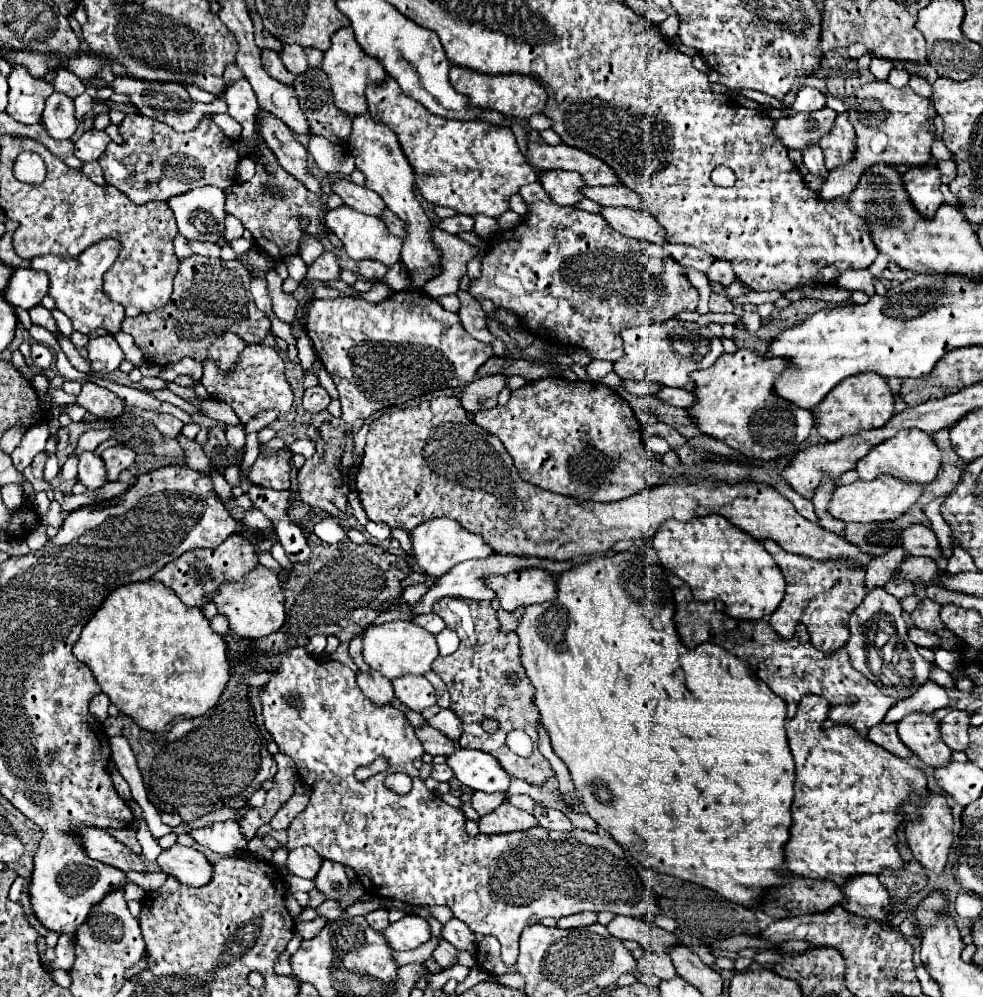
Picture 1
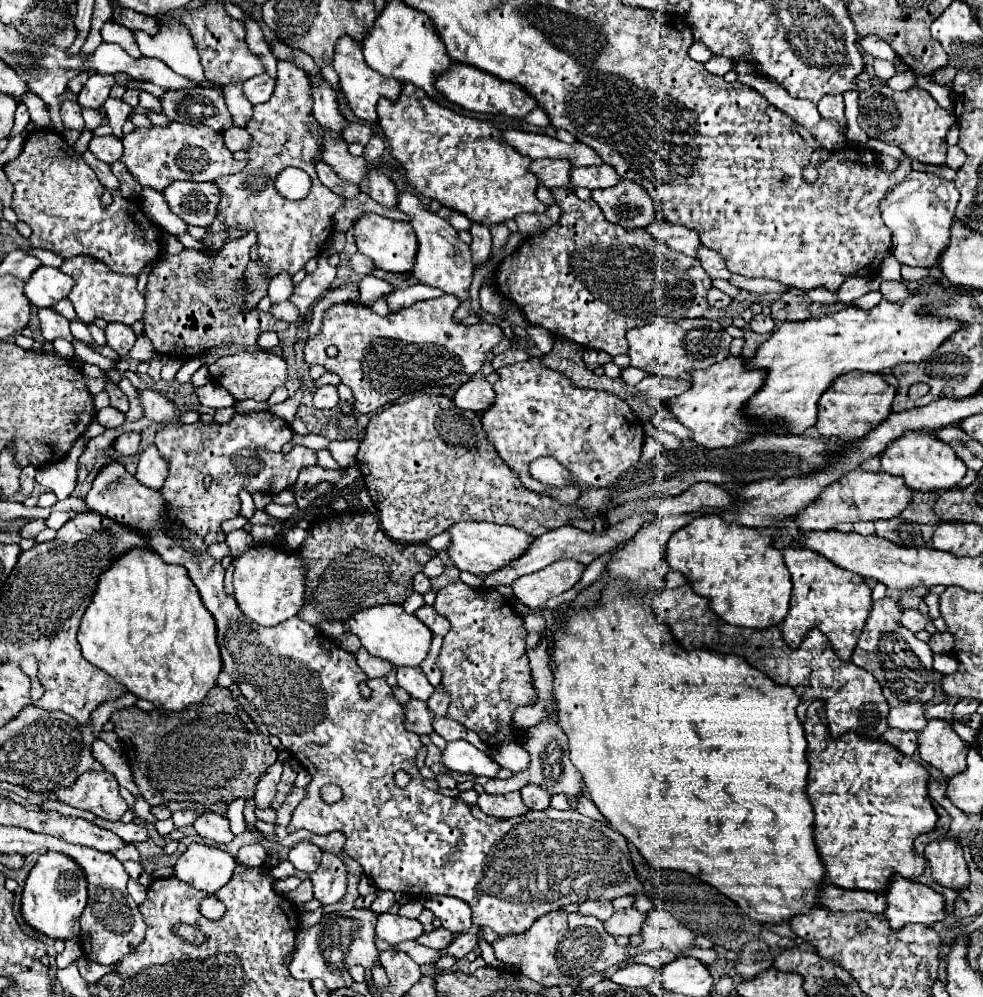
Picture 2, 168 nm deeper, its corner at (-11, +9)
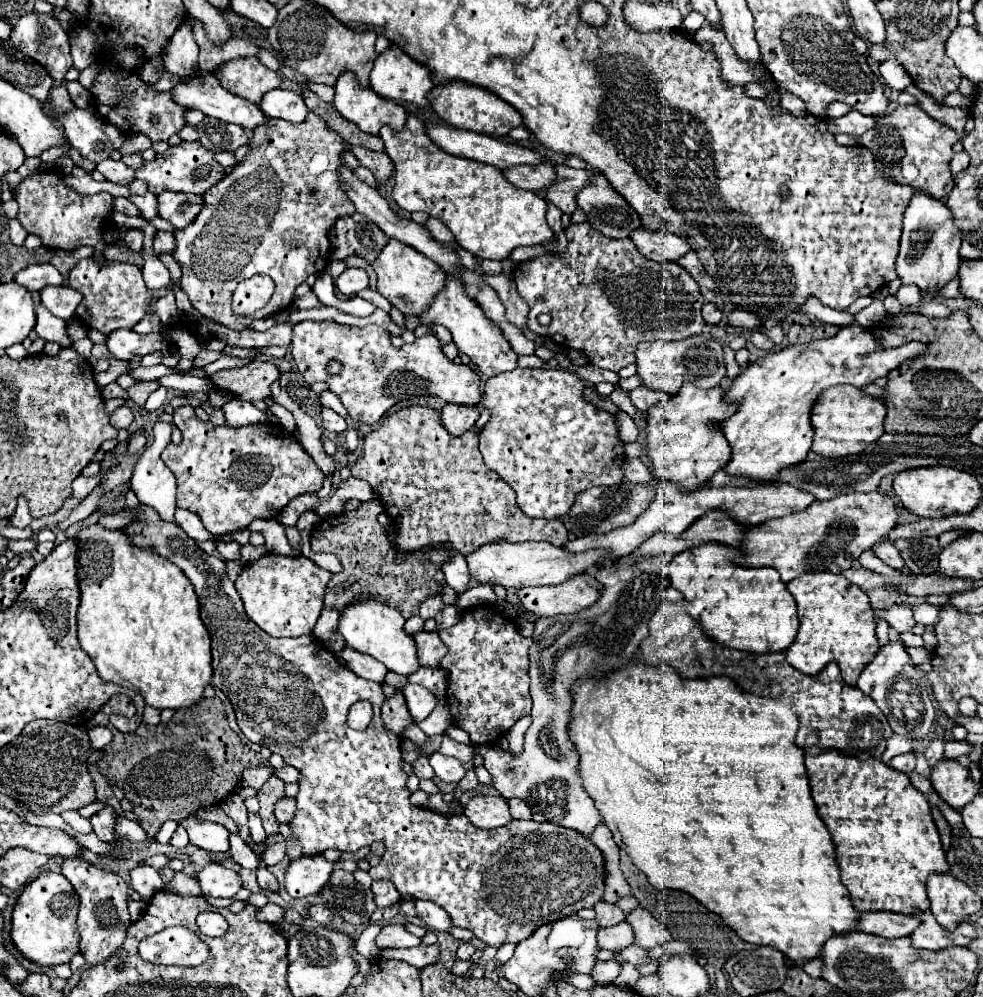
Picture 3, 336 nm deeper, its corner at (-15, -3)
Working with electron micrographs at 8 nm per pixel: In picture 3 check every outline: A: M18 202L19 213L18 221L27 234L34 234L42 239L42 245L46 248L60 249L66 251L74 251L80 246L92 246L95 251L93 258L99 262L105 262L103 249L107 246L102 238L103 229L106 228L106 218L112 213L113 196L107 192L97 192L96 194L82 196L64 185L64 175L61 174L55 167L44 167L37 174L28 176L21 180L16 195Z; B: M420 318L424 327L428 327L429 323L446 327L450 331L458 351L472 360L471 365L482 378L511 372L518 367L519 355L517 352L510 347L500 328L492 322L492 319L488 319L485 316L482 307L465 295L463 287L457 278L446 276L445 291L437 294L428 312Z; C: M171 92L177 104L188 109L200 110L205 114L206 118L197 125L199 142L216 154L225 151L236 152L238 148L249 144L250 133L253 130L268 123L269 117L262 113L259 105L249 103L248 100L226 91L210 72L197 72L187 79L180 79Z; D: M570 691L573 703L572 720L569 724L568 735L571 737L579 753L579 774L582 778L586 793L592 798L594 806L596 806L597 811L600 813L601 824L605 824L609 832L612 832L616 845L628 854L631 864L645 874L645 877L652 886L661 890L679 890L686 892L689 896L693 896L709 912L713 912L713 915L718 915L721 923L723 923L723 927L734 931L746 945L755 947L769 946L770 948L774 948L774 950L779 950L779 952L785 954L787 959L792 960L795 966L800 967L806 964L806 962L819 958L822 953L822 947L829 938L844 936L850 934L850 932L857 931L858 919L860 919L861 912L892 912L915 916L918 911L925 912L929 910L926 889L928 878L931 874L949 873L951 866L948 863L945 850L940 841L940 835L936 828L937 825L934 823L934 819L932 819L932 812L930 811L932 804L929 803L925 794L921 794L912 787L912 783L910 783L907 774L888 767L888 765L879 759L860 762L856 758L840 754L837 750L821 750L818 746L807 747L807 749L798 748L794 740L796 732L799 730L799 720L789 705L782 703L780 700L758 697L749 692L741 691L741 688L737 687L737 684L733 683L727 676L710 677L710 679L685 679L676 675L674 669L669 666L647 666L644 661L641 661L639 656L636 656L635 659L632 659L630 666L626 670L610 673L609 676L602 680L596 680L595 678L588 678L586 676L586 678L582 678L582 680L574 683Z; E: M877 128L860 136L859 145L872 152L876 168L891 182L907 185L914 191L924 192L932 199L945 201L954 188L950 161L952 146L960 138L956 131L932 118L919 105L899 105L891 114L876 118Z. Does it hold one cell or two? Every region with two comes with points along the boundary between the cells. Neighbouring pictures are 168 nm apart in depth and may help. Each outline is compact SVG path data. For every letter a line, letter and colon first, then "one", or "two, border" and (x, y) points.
A: one
B: one
C: two, border (206, 117), (209, 115), (225, 122), (236, 123), (249, 133)
D: two, border (804, 749), (803, 764), (811, 798), (830, 834), (841, 883), (859, 913)
E: one

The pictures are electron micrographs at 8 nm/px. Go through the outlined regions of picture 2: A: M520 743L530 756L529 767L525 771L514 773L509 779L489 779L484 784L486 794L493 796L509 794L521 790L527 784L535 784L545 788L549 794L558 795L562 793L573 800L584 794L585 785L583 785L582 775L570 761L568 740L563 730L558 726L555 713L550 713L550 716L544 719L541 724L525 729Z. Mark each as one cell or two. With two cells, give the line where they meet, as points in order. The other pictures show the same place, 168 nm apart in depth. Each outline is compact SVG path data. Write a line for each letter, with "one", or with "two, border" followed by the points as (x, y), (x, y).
A: one

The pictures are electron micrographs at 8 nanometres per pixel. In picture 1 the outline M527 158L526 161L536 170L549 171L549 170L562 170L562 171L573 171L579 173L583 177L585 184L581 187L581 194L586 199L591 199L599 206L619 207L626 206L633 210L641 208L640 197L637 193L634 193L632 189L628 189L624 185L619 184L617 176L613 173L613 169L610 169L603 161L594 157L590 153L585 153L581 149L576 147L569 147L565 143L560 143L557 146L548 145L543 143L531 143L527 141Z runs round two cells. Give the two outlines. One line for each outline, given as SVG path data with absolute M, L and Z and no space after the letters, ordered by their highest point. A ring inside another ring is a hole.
M527 141L526 161L536 170L562 170L579 173L586 185L618 185L617 176L603 161L565 143L557 146Z
M584 185L580 190L582 196L591 199L599 206L619 207L626 206L633 210L641 208L640 197L632 189L624 185L590 186Z

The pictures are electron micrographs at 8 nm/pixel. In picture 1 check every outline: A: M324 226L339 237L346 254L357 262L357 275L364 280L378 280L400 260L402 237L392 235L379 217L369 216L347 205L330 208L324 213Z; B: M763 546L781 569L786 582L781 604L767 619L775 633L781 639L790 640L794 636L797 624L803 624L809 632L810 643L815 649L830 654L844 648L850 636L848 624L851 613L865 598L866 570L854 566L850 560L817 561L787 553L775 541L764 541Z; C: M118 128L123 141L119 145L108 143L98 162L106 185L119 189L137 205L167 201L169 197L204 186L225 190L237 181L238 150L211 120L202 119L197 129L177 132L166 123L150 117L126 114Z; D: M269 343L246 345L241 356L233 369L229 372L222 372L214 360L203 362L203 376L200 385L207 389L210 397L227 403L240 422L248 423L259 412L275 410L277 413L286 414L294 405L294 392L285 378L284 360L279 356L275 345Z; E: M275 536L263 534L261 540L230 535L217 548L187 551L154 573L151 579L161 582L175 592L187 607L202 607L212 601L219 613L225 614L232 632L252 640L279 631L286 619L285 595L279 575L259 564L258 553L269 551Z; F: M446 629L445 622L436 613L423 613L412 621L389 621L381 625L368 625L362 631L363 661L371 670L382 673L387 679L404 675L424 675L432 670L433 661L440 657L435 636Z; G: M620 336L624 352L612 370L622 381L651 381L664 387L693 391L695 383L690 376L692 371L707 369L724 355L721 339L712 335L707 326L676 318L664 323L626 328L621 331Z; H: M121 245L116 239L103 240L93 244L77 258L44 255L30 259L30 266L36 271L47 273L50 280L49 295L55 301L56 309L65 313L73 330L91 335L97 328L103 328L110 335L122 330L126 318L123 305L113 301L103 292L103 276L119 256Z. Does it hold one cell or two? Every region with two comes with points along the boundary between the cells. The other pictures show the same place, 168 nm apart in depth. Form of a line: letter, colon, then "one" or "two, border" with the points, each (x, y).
A: two, border (356, 261), (360, 259), (376, 260), (387, 270)
B: one
C: one
D: one
E: two, border (258, 563), (240, 579), (224, 579), (216, 589), (212, 600)
F: two, border (411, 622), (424, 628), (434, 636)
G: one
H: one

